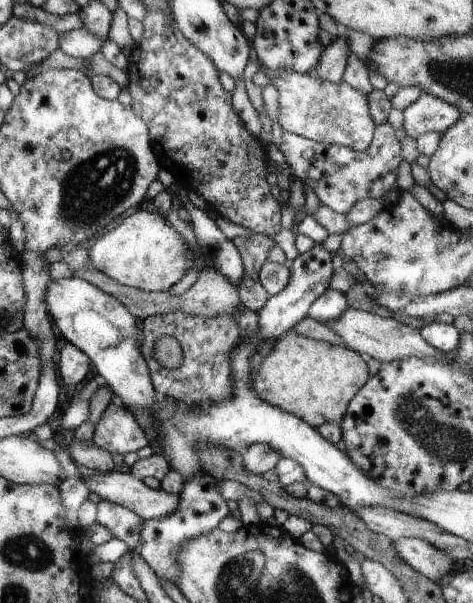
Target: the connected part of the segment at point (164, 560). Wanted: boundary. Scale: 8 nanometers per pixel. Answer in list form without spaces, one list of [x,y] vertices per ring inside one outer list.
[[[208,473],[188,479],[180,492],[180,504],[175,513],[164,520],[147,520],[141,527],[141,543],[137,548],[140,555],[155,574],[175,584],[179,575],[177,554],[180,547],[191,538],[213,531],[229,514],[226,499],[218,480]]]

